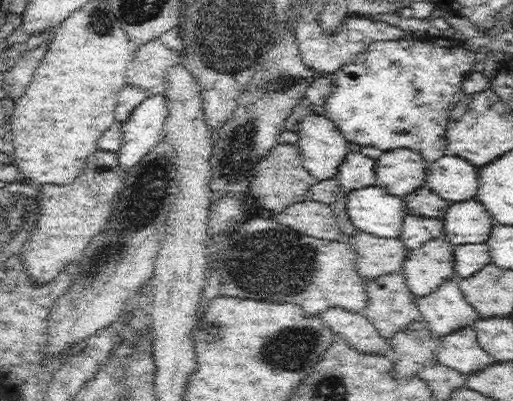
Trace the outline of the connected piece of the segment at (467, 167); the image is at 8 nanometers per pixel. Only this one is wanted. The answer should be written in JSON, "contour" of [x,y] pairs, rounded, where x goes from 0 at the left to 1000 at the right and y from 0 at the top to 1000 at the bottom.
{"contour":[[[864,389],[836,409],[828,459],[879,506],[906,504],[930,479],[930,419],[903,394]]]}

